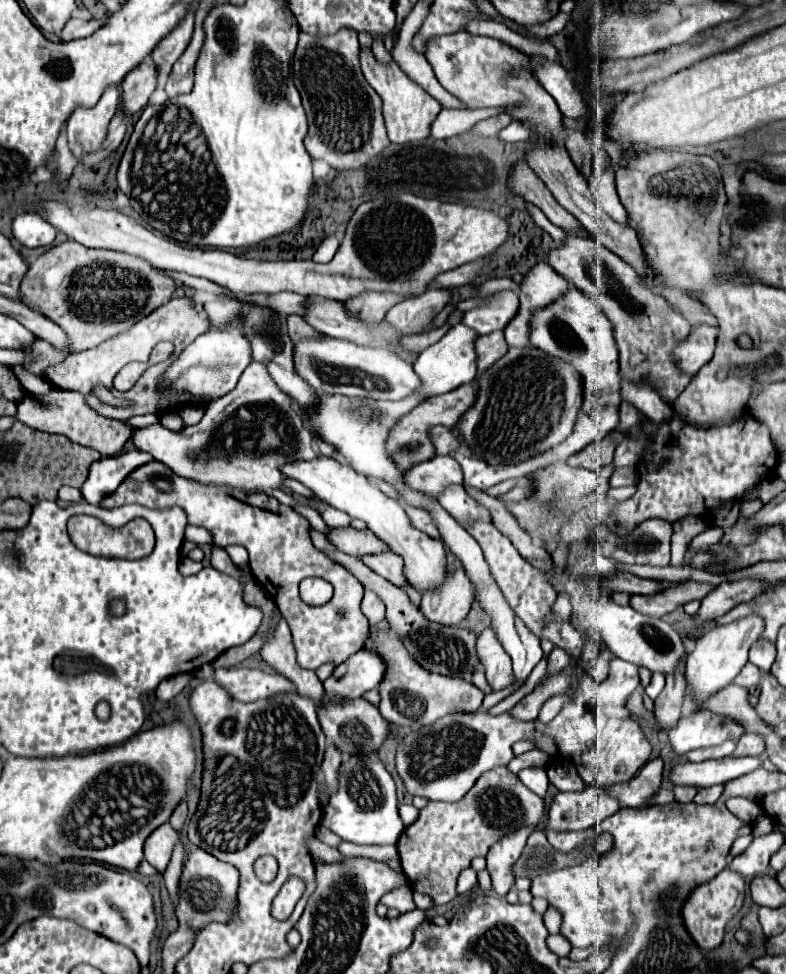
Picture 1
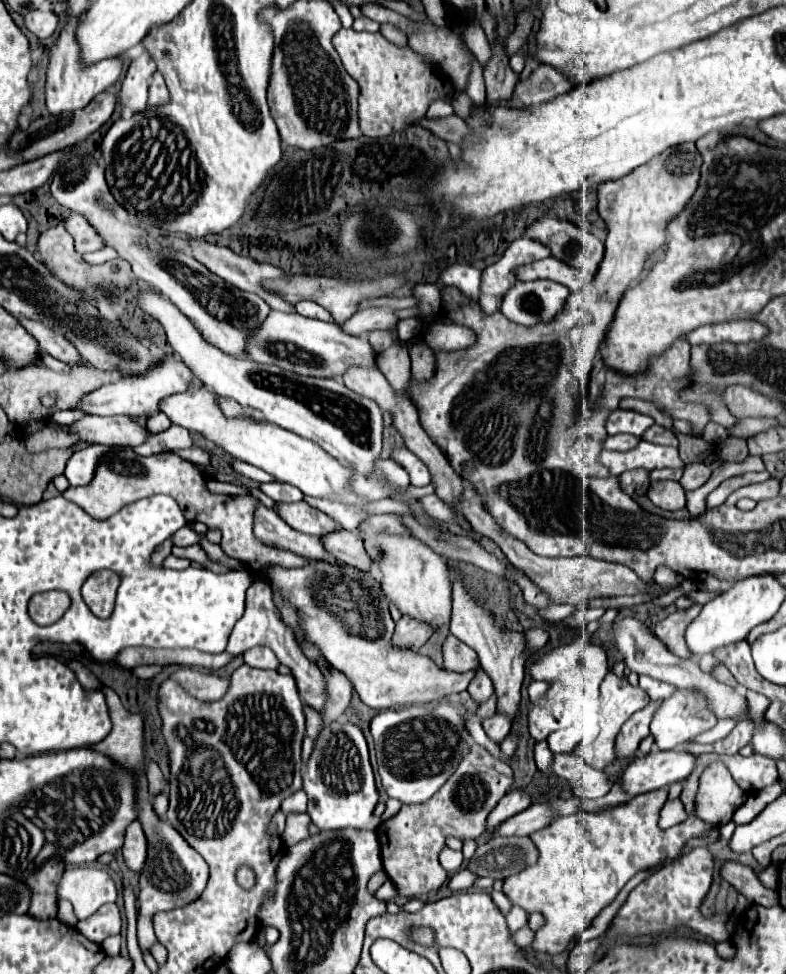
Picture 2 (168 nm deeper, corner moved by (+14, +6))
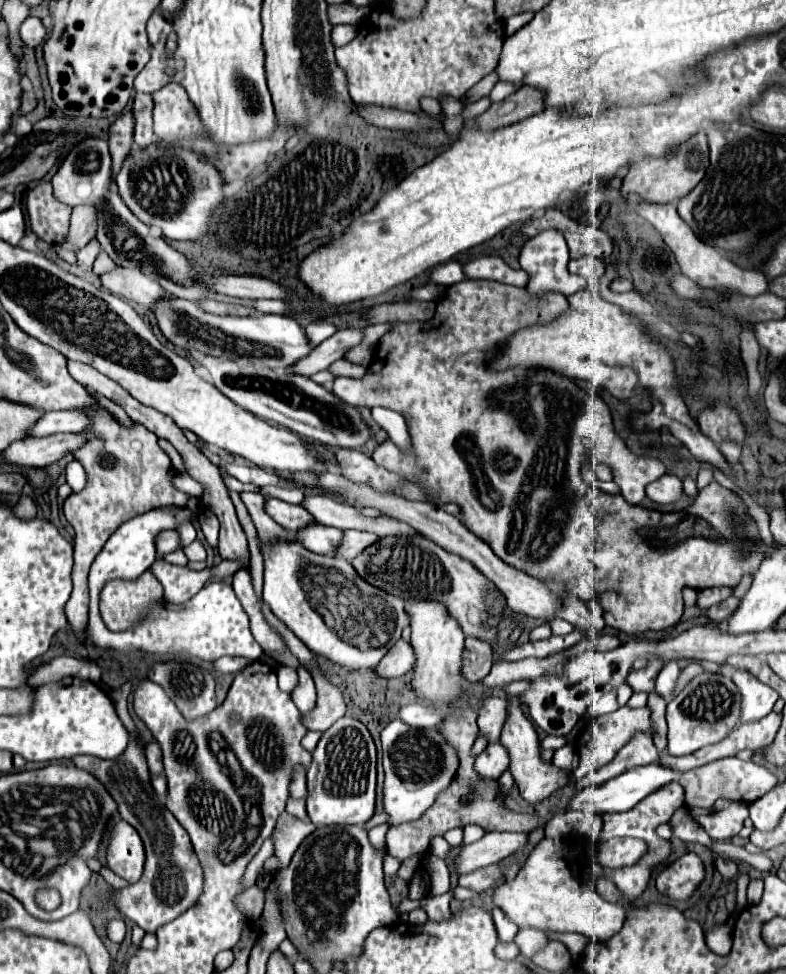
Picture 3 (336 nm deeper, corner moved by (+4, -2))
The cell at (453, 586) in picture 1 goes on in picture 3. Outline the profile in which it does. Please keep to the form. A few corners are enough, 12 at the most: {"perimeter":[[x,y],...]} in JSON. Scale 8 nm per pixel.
{"perimeter":[[396,641],[376,665],[382,679],[402,677],[412,669],[412,645]]}

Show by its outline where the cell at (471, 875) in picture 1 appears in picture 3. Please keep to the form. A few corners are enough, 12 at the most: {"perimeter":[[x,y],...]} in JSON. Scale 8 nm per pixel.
{"perimeter":[[436,835],[430,841],[430,853],[450,859],[450,845]]}

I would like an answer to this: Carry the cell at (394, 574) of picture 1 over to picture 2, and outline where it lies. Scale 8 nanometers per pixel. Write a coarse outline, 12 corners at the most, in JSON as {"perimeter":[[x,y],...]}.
{"perimeter":[[340,529],[326,535],[326,551],[360,571],[374,559],[358,535]]}

